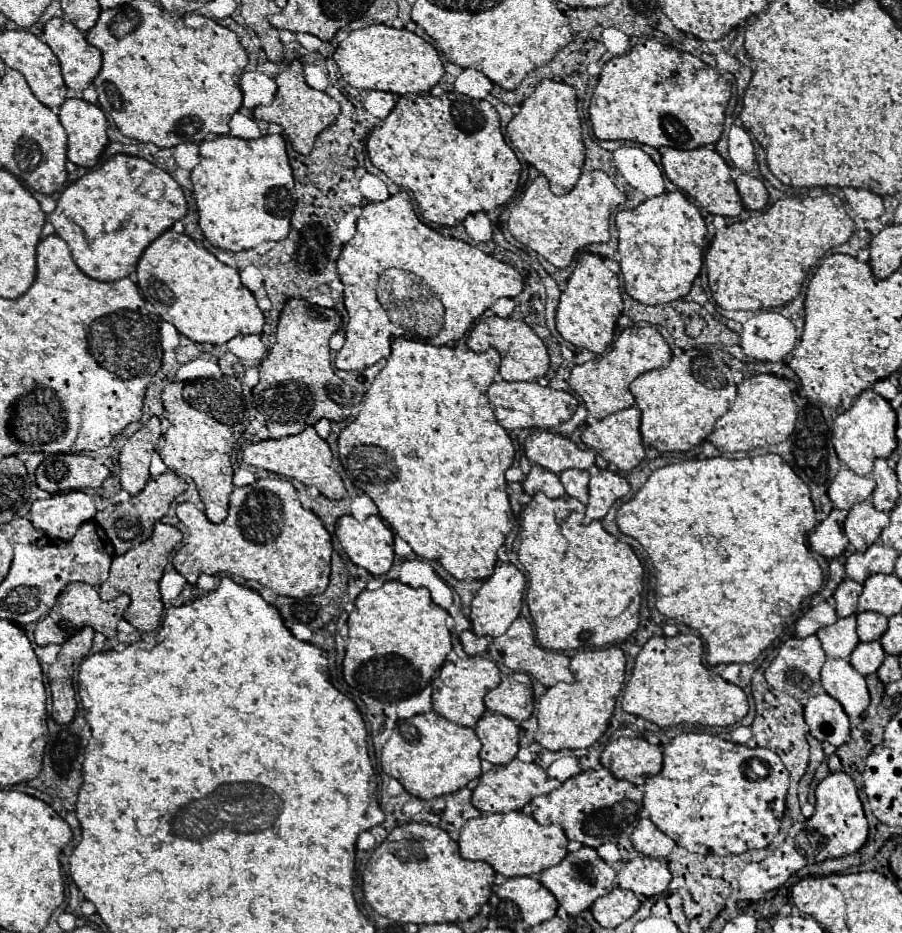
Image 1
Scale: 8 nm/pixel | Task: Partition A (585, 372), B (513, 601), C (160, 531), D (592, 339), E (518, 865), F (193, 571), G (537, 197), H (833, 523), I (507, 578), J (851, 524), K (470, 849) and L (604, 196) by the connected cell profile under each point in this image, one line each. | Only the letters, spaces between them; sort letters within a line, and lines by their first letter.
A
B I
C
D
E K
F
G L
H
J

